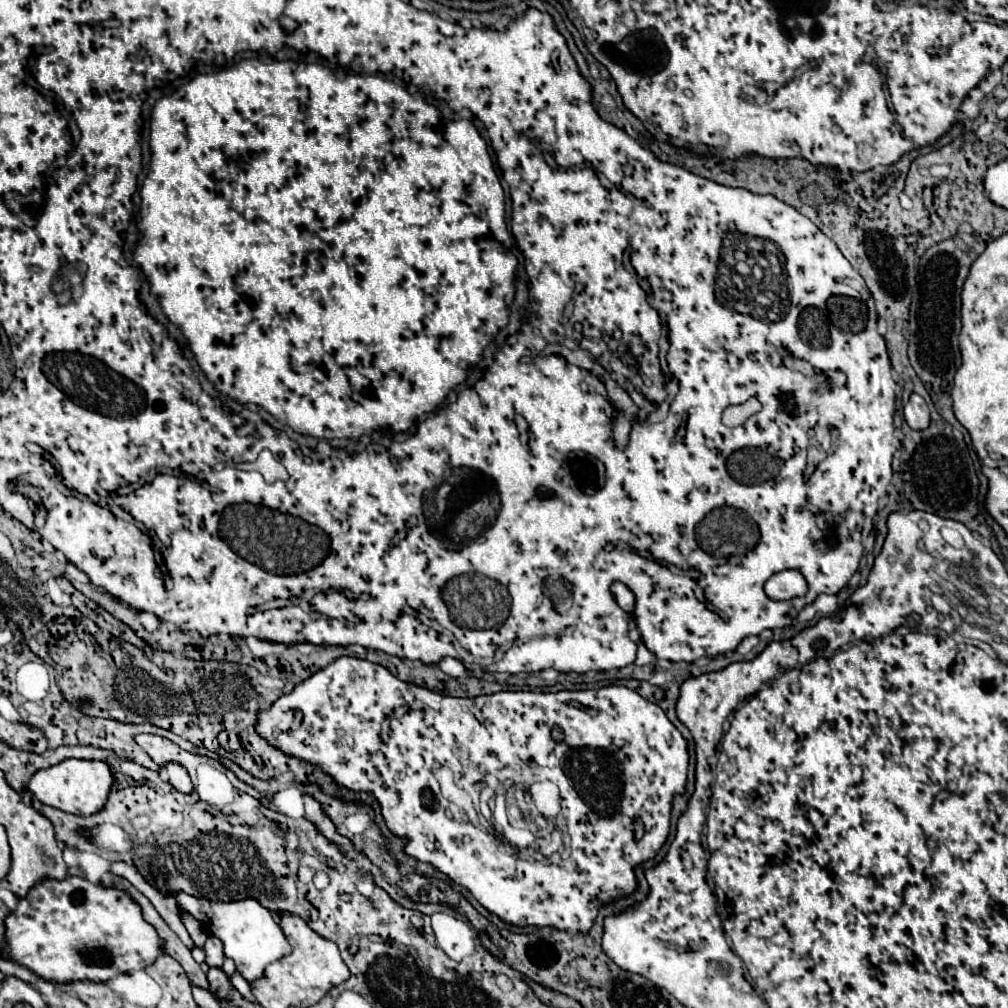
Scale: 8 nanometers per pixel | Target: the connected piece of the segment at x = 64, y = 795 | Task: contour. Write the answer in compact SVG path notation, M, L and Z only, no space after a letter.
M63 760L61 764L35 772L27 784L27 790L31 792L33 800L39 800L45 806L53 806L61 812L69 812L77 816L89 816L103 808L111 786L113 786L113 774L109 772L109 766L105 762Z

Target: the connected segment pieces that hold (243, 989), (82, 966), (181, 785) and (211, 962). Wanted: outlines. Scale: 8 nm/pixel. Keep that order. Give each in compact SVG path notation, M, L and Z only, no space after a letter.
M237 971L231 978L231 984L243 998L253 1003L257 1002L251 992L249 983Z
M67 876L61 882L43 880L41 884L31 888L29 896L25 900L19 900L13 916L5 920L5 926L5 940L9 940L9 948L5 948L3 954L11 956L13 962L33 970L37 976L53 982L103 982L129 970L141 970L153 964L153 960L163 952L163 940L157 936L155 928L143 920L141 908L133 904L133 900L125 896L125 892L95 886L79 876Z
M171 762L171 764L165 766L165 772L167 772L167 774L165 774L167 782L169 782L175 790L179 790L179 792L183 792L183 794L191 794L191 792L193 792L193 784L191 784L191 778L189 778L189 774L187 774L185 768L181 768L179 764Z
M213 936L207 938L205 942L205 954L207 954L207 966L209 968L221 968L223 966L223 948L221 948L221 942L219 940L213 940Z

